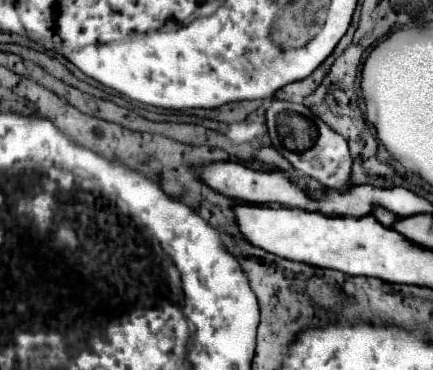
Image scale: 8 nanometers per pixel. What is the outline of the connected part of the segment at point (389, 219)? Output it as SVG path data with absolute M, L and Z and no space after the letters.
M373 206L373 212L371 212L383 226L387 226L387 228L391 228L395 222L397 222L397 214L393 214L393 212L389 212L387 208L383 208L383 206Z

